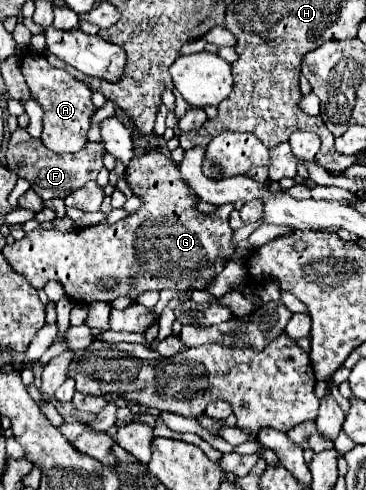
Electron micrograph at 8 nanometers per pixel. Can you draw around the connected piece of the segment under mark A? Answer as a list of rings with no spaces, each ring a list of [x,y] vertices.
[[[32,48],[24,50],[20,68],[30,90],[30,98],[34,98],[44,110],[44,132],[40,138],[44,146],[60,154],[82,150],[82,146],[86,146],[86,132],[90,128],[90,116],[96,112],[90,100],[92,92],[82,82],[72,78],[66,70],[52,68],[46,62],[46,56],[40,52],[34,52]]]

